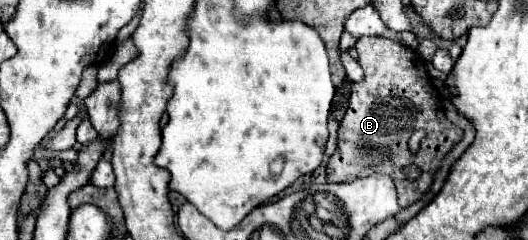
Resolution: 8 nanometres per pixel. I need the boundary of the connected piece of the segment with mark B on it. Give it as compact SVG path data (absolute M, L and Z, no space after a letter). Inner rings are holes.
M375 35L357 39L355 49L365 77L351 87L349 107L339 127L339 145L327 163L327 181L341 183L369 173L385 173L395 181L399 205L409 207L429 191L441 161L455 143L461 141L463 129L445 117L441 95L435 85L431 85L433 81L415 49ZM417 129L423 129L425 137L421 139L419 151L413 155L407 143ZM409 163L421 169L417 181L409 181L401 173L401 167Z

